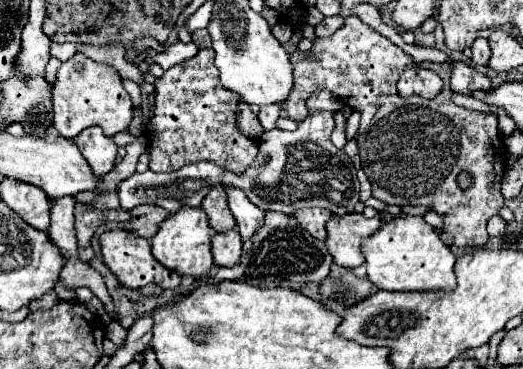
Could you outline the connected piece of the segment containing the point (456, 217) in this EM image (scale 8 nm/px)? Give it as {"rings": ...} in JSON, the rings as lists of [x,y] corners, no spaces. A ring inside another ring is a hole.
{"rings":[[[347,16],[345,24],[329,38],[315,40],[311,50],[303,52],[299,48],[291,50],[289,60],[293,64],[293,76],[295,84],[289,92],[289,98],[283,104],[285,114],[291,120],[303,120],[307,116],[305,100],[319,88],[329,90],[333,96],[337,94],[339,100],[351,110],[361,114],[361,124],[357,130],[357,144],[359,144],[359,156],[361,166],[371,182],[373,196],[395,206],[427,206],[429,210],[435,210],[443,218],[443,234],[449,236],[451,244],[461,252],[471,252],[475,248],[485,248],[489,242],[487,234],[487,220],[499,212],[503,206],[503,194],[501,194],[501,178],[505,172],[505,160],[507,150],[503,144],[503,138],[497,128],[497,116],[485,114],[485,112],[473,112],[467,108],[459,108],[451,100],[449,90],[449,72],[451,64],[433,64],[433,62],[415,62],[409,54],[405,54],[399,46],[389,42],[385,36],[375,32],[371,26],[361,22],[357,16]],[[409,66],[421,66],[437,72],[439,76],[445,76],[443,90],[433,98],[421,98],[421,96],[399,96],[397,92],[397,80],[401,72]],[[461,170],[471,172],[473,186],[469,190],[461,190],[455,182],[457,174]]]}

